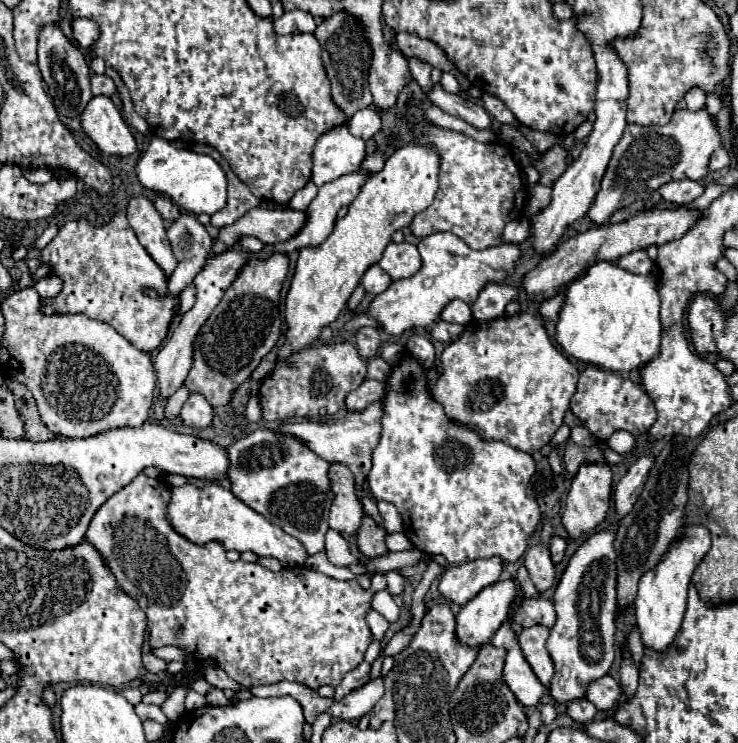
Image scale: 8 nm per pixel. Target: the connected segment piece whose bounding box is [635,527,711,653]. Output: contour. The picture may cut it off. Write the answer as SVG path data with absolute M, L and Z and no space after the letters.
M685 527L685 537L679 543L673 543L659 565L641 577L639 593L635 599L635 615L641 641L645 647L651 647L651 651L667 651L675 641L687 609L687 589L691 583L691 575L703 561L709 547L711 537L705 527Z

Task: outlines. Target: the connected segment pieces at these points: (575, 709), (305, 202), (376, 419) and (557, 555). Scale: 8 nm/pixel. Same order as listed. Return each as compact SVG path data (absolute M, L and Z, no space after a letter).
M579 699L579 701L573 701L573 703L567 705L567 713L569 713L569 717L575 719L579 725L587 725L587 723L591 723L591 721L595 719L597 709L595 709L595 705L589 703L587 699Z
M309 181L303 189L299 189L299 191L293 195L289 207L295 209L295 211L305 211L305 209L309 207L309 203L315 199L315 195L317 195L317 185L315 185L313 181Z
M383 401L371 403L367 409L363 411L349 411L345 417L339 419L329 419L329 421L301 421L301 423L285 423L281 425L277 431L281 433L289 433L299 437L301 441L305 441L319 457L323 457L329 463L343 463L355 479L355 491L357 491L357 499L363 505L365 513L379 525L385 527L383 517L377 509L377 501L367 493L365 481L367 475L371 471L371 455L373 449L379 445L379 435L381 435L381 419L383 419Z
M553 537L553 539L551 539L549 551L551 551L551 561L553 561L555 565L559 565L561 559L565 557L565 547L567 547L567 543L565 543L561 537Z

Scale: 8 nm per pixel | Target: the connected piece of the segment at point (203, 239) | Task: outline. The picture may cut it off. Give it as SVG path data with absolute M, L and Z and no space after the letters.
M181 213L179 219L167 227L167 239L177 259L177 267L169 277L169 291L179 295L187 285L193 283L199 267L203 267L203 259L209 257L213 241L191 213Z

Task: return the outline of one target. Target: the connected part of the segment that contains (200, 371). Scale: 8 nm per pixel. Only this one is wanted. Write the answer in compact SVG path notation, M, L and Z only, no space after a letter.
M275 253L267 261L249 261L199 329L193 347L193 367L185 379L185 387L189 393L199 391L213 409L229 405L233 391L251 377L261 359L277 345L281 337L279 297L287 271L289 259L281 253Z

